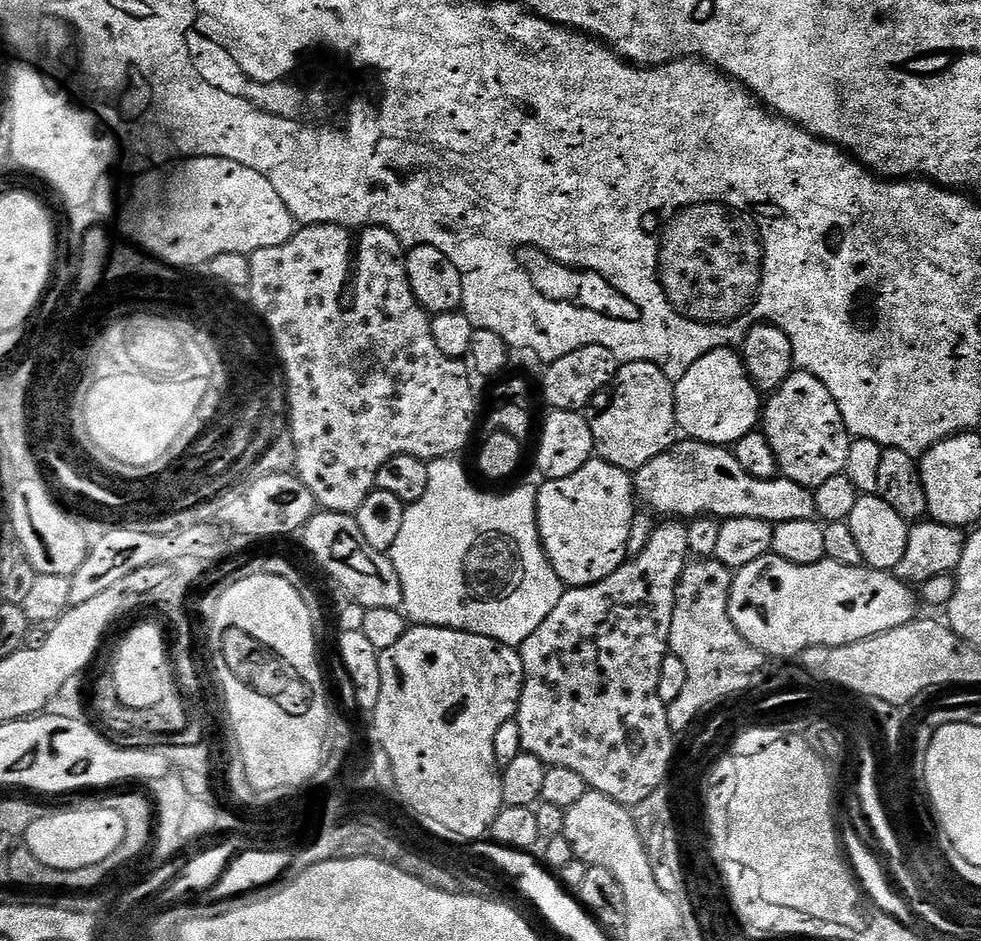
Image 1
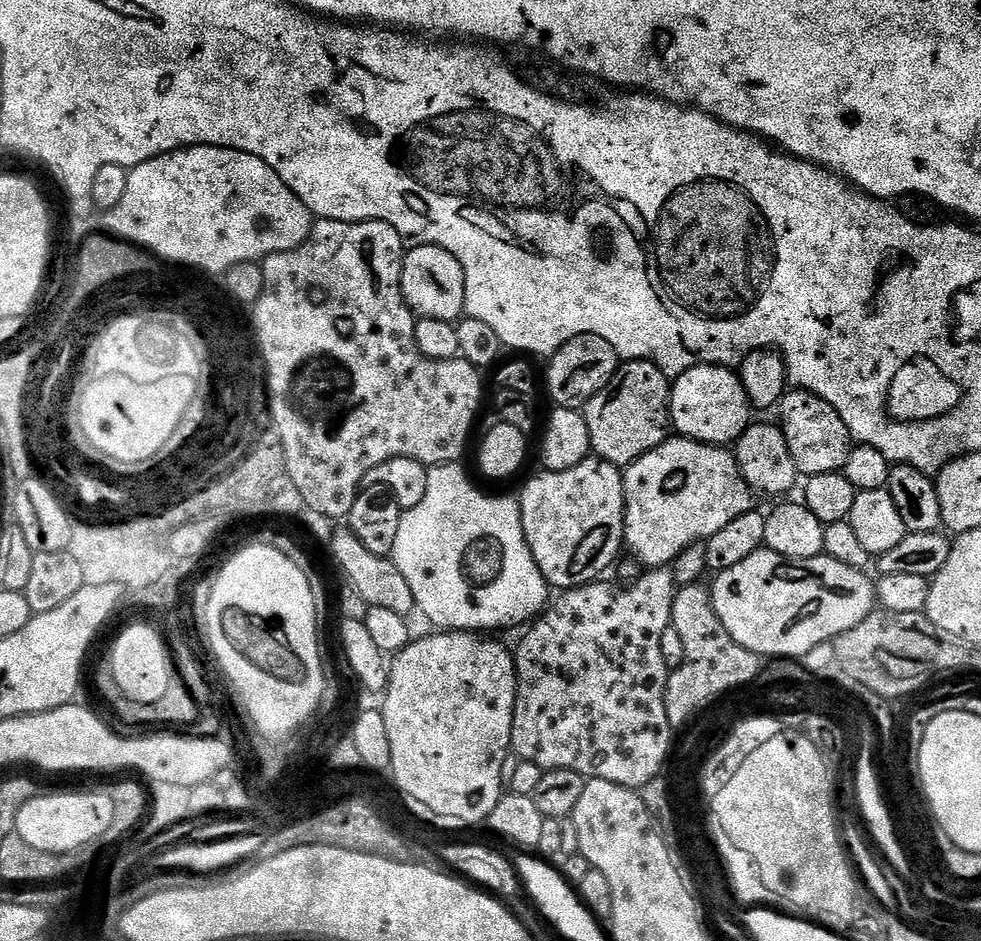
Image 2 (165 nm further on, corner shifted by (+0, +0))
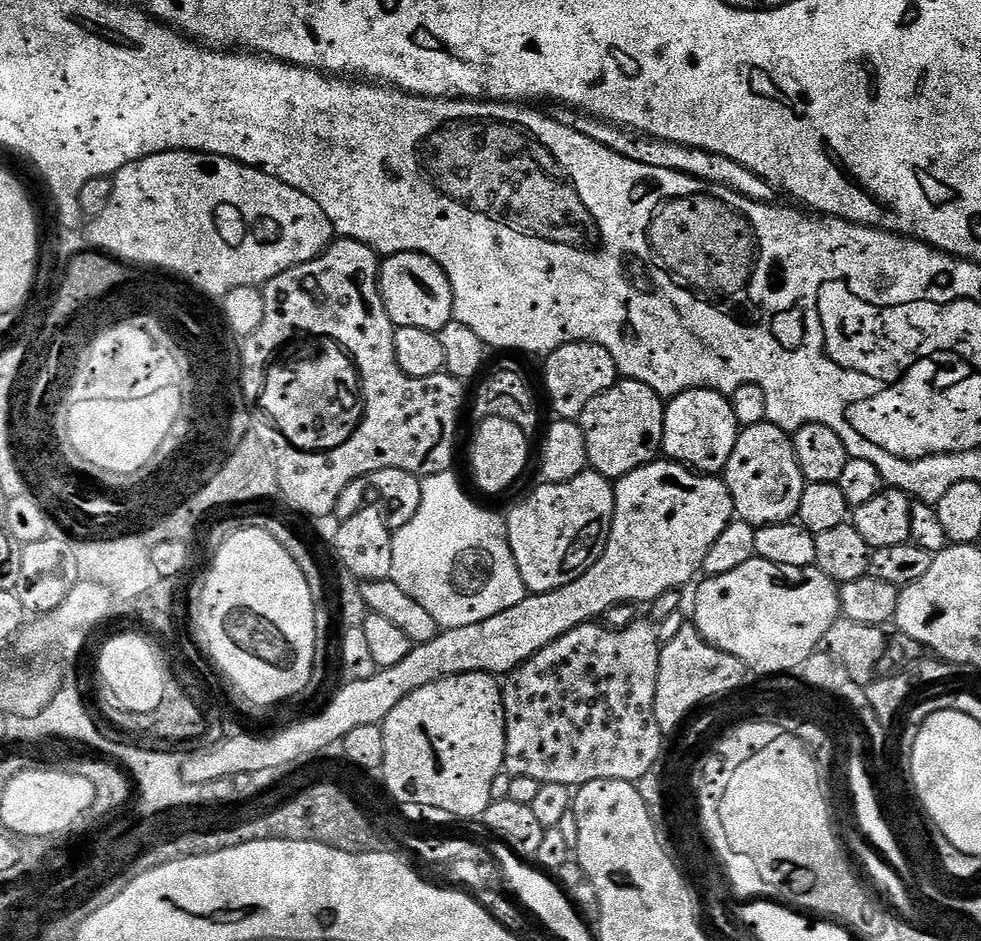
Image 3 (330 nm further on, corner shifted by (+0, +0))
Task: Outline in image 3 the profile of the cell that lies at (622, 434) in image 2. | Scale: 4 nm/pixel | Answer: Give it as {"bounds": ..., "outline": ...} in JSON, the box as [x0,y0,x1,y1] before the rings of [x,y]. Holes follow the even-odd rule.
{"bounds":[578,378,665,482],"outline":[[[627,378],[617,379],[613,388],[586,402],[586,410],[582,410],[578,423],[582,434],[586,434],[588,468],[615,482],[651,464],[664,446],[665,407],[662,397],[646,386],[646,382]]]}

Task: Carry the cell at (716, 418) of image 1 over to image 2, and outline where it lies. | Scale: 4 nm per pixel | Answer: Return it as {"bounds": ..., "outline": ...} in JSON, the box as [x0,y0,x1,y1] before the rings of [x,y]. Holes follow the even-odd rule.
{"bounds":[670,364,750,446],"outline":[[[700,364],[675,377],[670,388],[670,424],[681,437],[700,444],[732,446],[750,423],[748,395],[731,367]]]}

